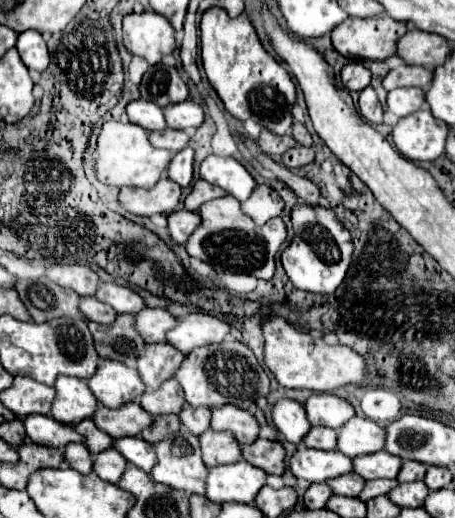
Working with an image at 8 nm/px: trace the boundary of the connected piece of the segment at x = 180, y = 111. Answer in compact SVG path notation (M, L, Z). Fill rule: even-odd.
M185 100L181 104L169 104L165 108L165 120L169 128L195 130L203 124L203 108L193 100Z

